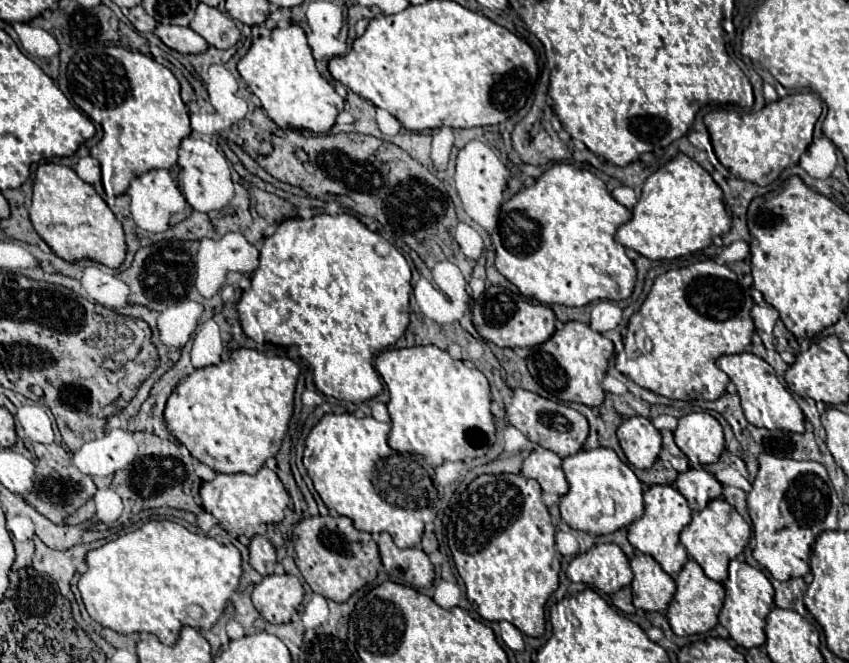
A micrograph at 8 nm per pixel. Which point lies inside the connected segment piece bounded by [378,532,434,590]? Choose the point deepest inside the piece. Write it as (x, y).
(412, 566)

